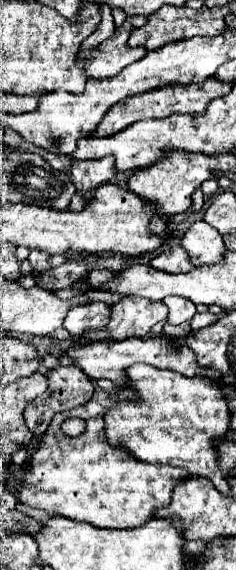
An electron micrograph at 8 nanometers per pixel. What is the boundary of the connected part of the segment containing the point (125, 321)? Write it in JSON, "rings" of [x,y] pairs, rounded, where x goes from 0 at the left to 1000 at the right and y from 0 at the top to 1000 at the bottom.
{"rings":[[[513,523],[470,540],[470,565],[445,579],[352,582],[386,596],[530,596],[530,593],[614,593],[648,568],[708,561],[708,537],[691,530],[648,530],[623,523]]]}

